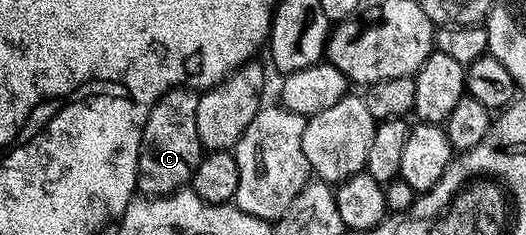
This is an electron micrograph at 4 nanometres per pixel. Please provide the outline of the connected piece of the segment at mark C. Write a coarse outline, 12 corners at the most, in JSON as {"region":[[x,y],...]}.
{"region":[[168,90],[149,112],[137,190],[174,194],[205,153],[199,94]]}

